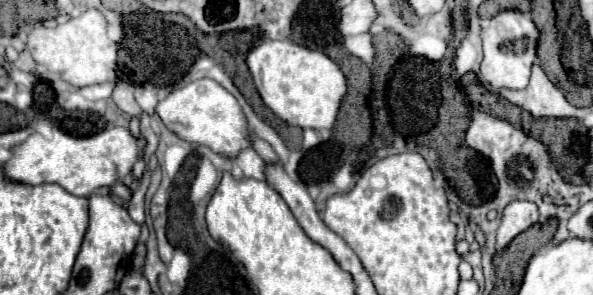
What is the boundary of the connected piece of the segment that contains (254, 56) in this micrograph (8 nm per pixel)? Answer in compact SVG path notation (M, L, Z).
M258 33L257 43L246 54L246 64L262 102L292 126L332 130L340 102L346 94L346 78L338 64L322 52L298 46L290 36L278 40Z

